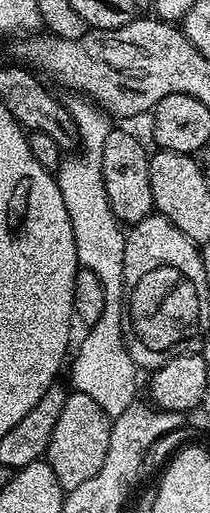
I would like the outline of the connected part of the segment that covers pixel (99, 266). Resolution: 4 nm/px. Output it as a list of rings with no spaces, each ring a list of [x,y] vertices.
[[[88,100],[69,102],[68,110],[77,125],[79,151],[81,158],[66,157],[61,167],[55,171],[57,187],[63,196],[63,204],[67,204],[67,216],[71,216],[71,228],[75,236],[75,252],[77,261],[84,269],[95,272],[99,276],[99,284],[103,284],[105,299],[103,300],[103,316],[94,326],[84,331],[85,339],[81,347],[71,358],[68,385],[76,393],[91,396],[103,412],[107,412],[109,419],[123,416],[127,408],[131,408],[138,401],[137,374],[139,368],[131,360],[125,350],[125,333],[121,327],[123,313],[123,248],[125,247],[126,231],[122,223],[111,212],[111,204],[107,204],[107,188],[103,188],[103,172],[101,171],[101,157],[103,143],[107,140],[111,129],[110,115],[99,106]]]

